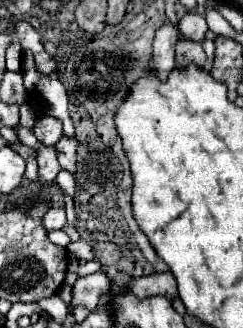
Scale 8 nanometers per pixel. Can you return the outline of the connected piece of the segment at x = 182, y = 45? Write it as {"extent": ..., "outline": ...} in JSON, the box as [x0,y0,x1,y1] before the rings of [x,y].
{"extent":[176,39,206,69],"outline":[[[182,39],[176,43],[176,67],[184,69],[188,65],[196,65],[196,67],[204,69],[206,67],[206,55],[202,51],[202,43]]]}

